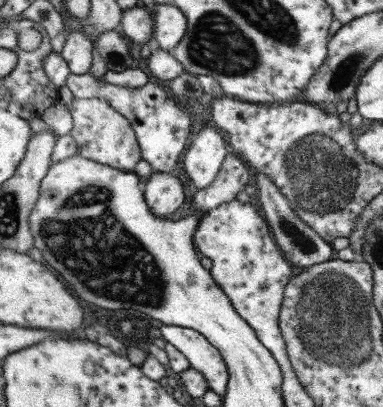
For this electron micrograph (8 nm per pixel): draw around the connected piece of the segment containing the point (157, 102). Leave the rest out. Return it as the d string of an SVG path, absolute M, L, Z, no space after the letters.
M92 72L81 75L72 73L68 77L67 85L76 99L98 97L108 100L132 123L143 159L150 162L155 172L174 172L182 154L187 152L186 140L192 134L192 116L186 112L186 108L182 110L180 104L174 97L170 98L166 90L162 90L156 83L148 83L140 88L118 86L100 80Z

